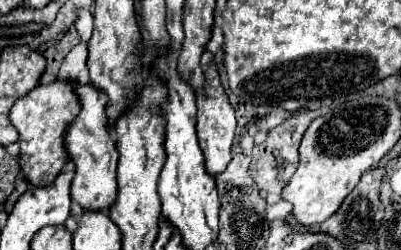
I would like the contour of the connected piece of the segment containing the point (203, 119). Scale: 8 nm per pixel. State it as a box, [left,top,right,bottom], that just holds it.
[196,63,236,177]

